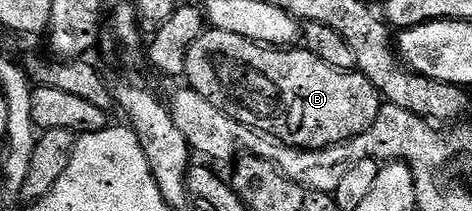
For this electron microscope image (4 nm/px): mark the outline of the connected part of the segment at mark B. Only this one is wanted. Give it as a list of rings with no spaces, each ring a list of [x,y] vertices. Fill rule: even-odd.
[[[211,28],[205,30],[189,46],[185,80],[201,98],[205,98],[217,110],[229,114],[237,122],[273,136],[293,148],[329,148],[352,140],[373,126],[379,117],[381,97],[378,90],[357,70],[342,72],[317,58],[299,46],[286,50],[255,44],[237,34]]]

